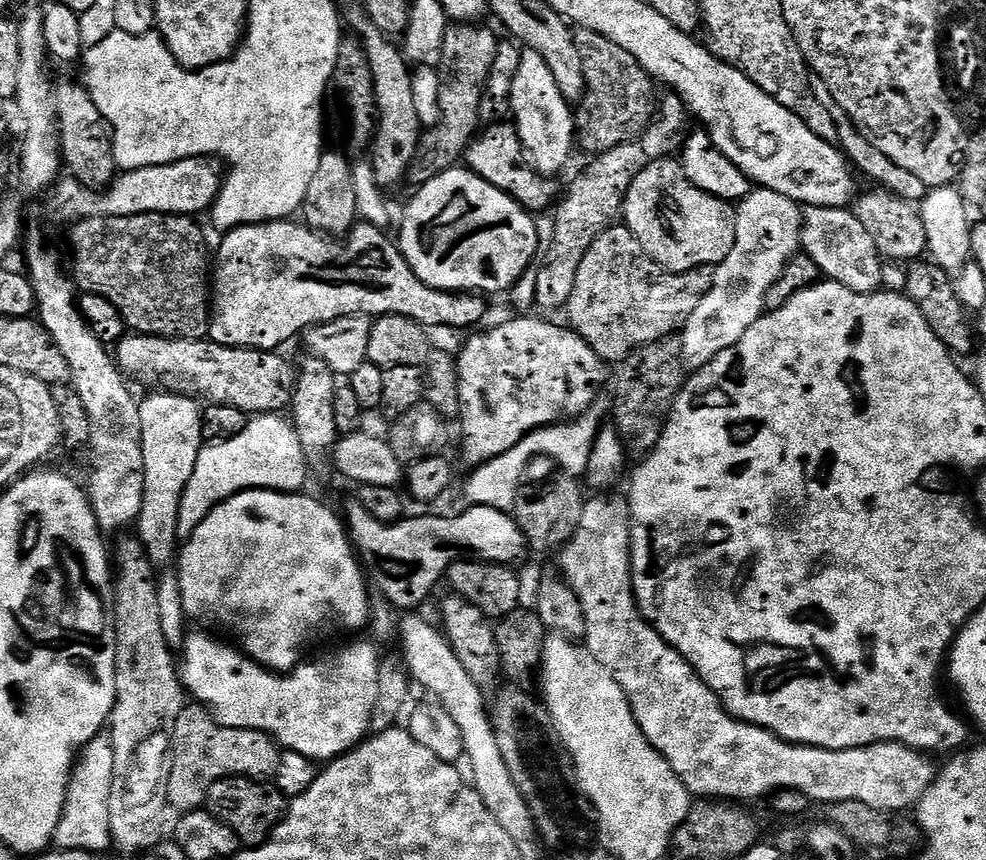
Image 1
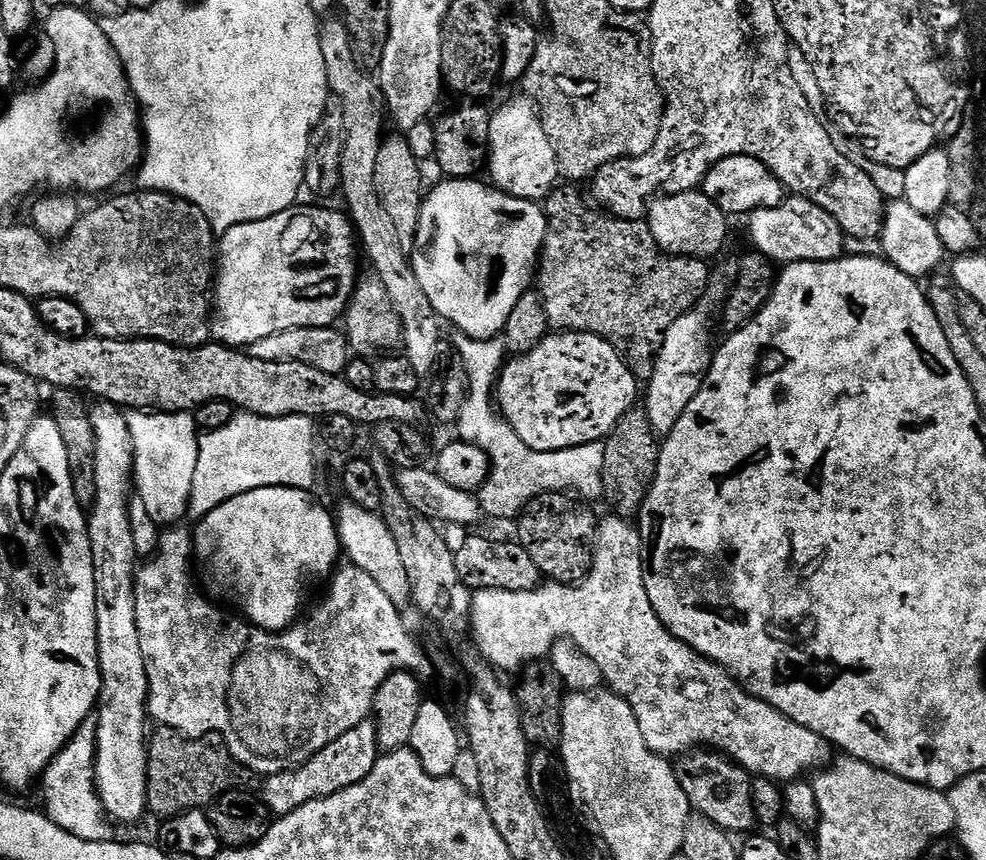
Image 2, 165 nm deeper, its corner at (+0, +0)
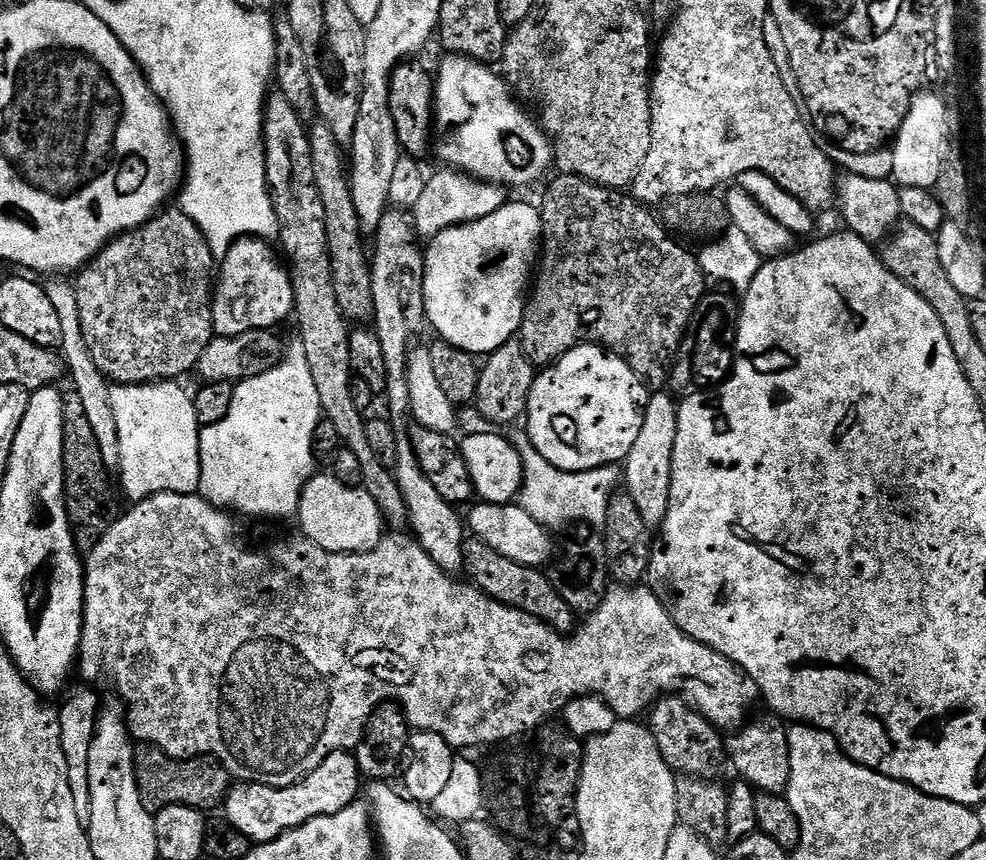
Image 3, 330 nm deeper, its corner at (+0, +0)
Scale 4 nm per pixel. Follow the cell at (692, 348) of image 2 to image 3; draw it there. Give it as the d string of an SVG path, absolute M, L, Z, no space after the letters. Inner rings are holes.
M660 390L657 394L649 395L648 405L646 406L646 418L642 418L642 434L638 434L638 439L634 442L634 447L631 448L630 454L627 460L623 461L622 464L622 480L626 485L628 483L628 488L626 488L626 495L630 498L634 498L634 506L638 508L638 514L642 514L642 522L646 522L648 527L652 530L659 529L663 525L664 519L666 518L666 510L670 506L670 482L672 481L672 459L674 458L674 438L678 438L678 414L676 409L678 407L677 401L673 399L667 391Z

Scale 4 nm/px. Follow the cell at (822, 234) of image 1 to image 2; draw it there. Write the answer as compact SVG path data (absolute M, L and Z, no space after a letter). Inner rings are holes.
M789 195L773 208L754 209L747 214L746 221L748 236L752 239L751 247L780 266L839 260L846 252L846 237L838 222L834 222L826 210L814 206L814 202L801 196Z

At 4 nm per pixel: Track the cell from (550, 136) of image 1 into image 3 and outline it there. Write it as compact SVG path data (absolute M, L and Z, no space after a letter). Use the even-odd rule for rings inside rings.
M440 170L431 173L426 186L418 197L418 202L411 208L410 215L416 225L416 235L420 238L431 238L442 234L442 230L450 230L456 224L469 224L481 220L494 210L505 204L505 189L498 184L490 184L486 180L478 180L475 176L459 170Z

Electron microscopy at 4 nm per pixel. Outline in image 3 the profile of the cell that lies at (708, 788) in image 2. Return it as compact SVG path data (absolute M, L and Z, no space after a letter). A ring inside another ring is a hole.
M665 694L654 703L648 715L648 727L658 744L659 753L673 773L704 779L713 779L717 775L720 760L725 755L723 735L685 698L678 694Z

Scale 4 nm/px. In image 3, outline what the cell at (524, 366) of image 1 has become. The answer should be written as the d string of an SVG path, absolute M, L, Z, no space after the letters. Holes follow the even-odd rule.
M580 344L537 375L530 390L526 431L532 445L563 472L589 472L627 460L638 434L650 388L621 358L598 344Z

